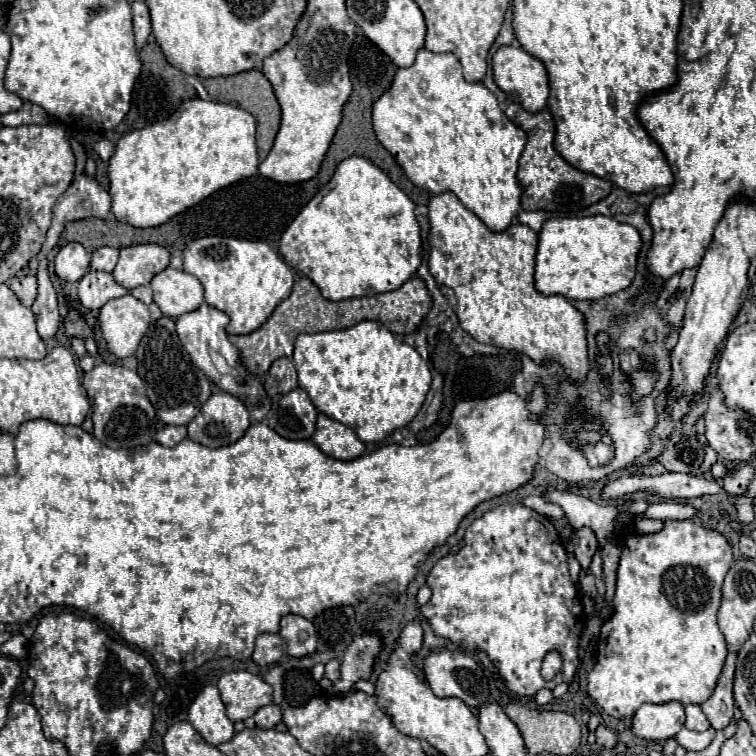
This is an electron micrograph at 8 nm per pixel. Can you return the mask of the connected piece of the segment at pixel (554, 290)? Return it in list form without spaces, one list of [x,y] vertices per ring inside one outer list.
[[[596,214],[584,218],[550,218],[542,224],[536,250],[534,288],[544,294],[560,294],[568,300],[598,300],[624,290],[636,274],[636,258],[642,240],[636,228]]]

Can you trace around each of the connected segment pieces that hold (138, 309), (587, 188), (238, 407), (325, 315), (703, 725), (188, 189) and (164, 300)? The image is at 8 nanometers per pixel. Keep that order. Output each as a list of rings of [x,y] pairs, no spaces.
[[[132,294],[108,300],[98,314],[100,330],[108,342],[108,350],[116,358],[132,356],[150,326],[150,312],[144,302]]]
[[[510,104],[506,110],[506,116],[520,126],[526,136],[526,148],[520,156],[518,164],[518,184],[522,186],[522,210],[548,210],[558,216],[576,216],[582,208],[588,208],[590,204],[606,198],[612,190],[612,182],[580,172],[574,166],[570,166],[556,150],[554,150],[554,120],[548,110],[542,112],[526,112],[520,104]]]
[[[216,390],[188,424],[188,438],[218,448],[240,440],[248,426],[250,420],[244,402],[230,392]]]
[[[412,276],[398,290],[392,290],[392,292],[364,296],[364,298],[348,298],[348,300],[338,300],[338,302],[330,302],[322,298],[320,290],[308,278],[300,278],[294,282],[292,294],[276,306],[272,316],[258,330],[244,336],[230,336],[230,340],[240,350],[240,360],[244,368],[254,376],[264,376],[274,360],[282,356],[292,356],[294,340],[302,332],[342,330],[362,320],[376,320],[376,322],[382,322],[390,332],[404,336],[418,328],[418,324],[424,320],[430,308],[432,308],[432,298],[424,282],[418,280],[418,276]]]
[[[688,704],[688,706],[684,706],[684,712],[686,712],[686,728],[688,730],[698,730],[698,732],[702,732],[702,730],[708,730],[710,728],[710,722],[708,722],[708,718],[704,716],[704,712],[702,712],[702,708],[700,706],[696,706],[696,704]]]
[[[192,98],[182,102],[180,108],[166,120],[124,134],[116,144],[112,158],[108,160],[108,192],[112,198],[112,214],[120,222],[126,222],[136,228],[160,226],[176,214],[184,212],[186,208],[202,202],[216,190],[226,188],[248,176],[254,176],[258,170],[254,132],[256,120],[246,110],[232,104]]]
[[[172,266],[158,272],[150,286],[154,290],[154,302],[160,306],[164,316],[178,318],[184,312],[196,310],[204,302],[204,288],[200,280]]]

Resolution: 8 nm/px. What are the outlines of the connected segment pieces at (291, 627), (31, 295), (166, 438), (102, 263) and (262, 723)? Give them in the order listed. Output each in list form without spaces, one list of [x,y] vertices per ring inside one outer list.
[[[288,614],[280,622],[280,636],[286,644],[286,654],[294,658],[302,658],[316,652],[318,638],[314,624],[302,616]]]
[[[26,274],[26,276],[22,276],[22,278],[12,278],[10,282],[8,282],[8,286],[10,286],[10,290],[20,298],[20,302],[24,304],[24,306],[30,306],[34,300],[36,300],[36,278],[32,276],[32,274]]]
[[[164,426],[156,434],[156,442],[162,446],[168,446],[168,448],[176,446],[184,438],[186,438],[186,426]]]
[[[102,246],[98,250],[92,252],[92,260],[90,260],[90,268],[92,270],[104,270],[104,272],[112,272],[114,266],[118,262],[118,248],[110,248],[110,246]]]
[[[268,704],[260,708],[252,718],[244,722],[246,728],[274,728],[282,720],[282,710],[276,704]]]

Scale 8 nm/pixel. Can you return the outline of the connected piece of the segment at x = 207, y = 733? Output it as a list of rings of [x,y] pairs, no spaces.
[[[206,686],[198,694],[190,706],[188,722],[212,746],[228,742],[234,736],[234,724],[226,718],[224,702],[220,700],[216,686]]]

